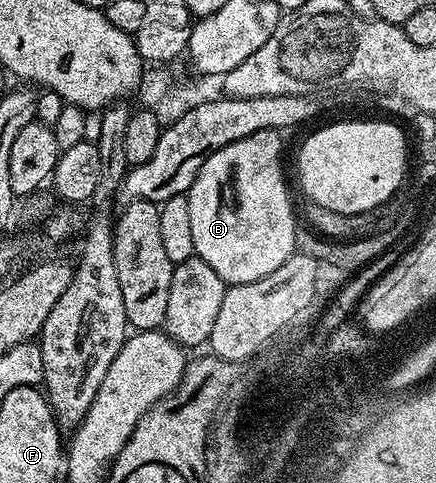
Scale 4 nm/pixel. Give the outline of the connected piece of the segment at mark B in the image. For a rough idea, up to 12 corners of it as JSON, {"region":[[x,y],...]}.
{"region":[[275,129],[214,151],[186,196],[225,286],[297,252]]}

